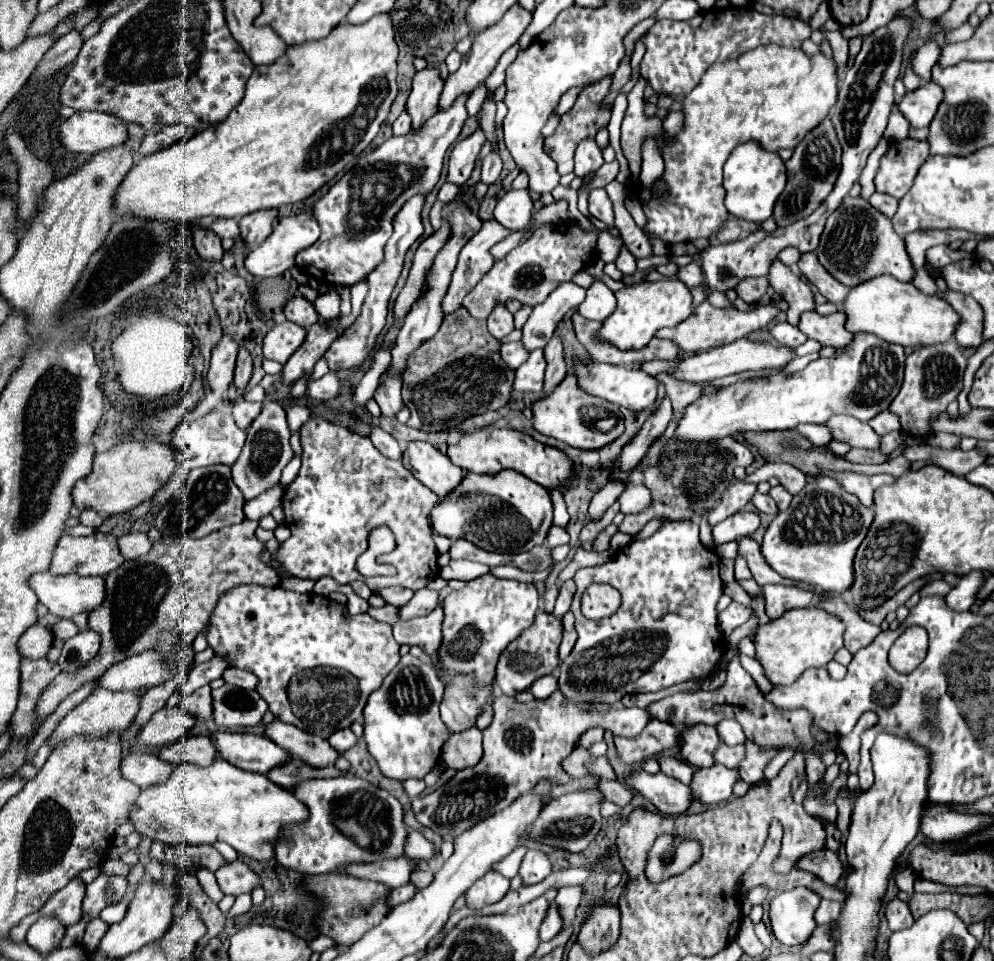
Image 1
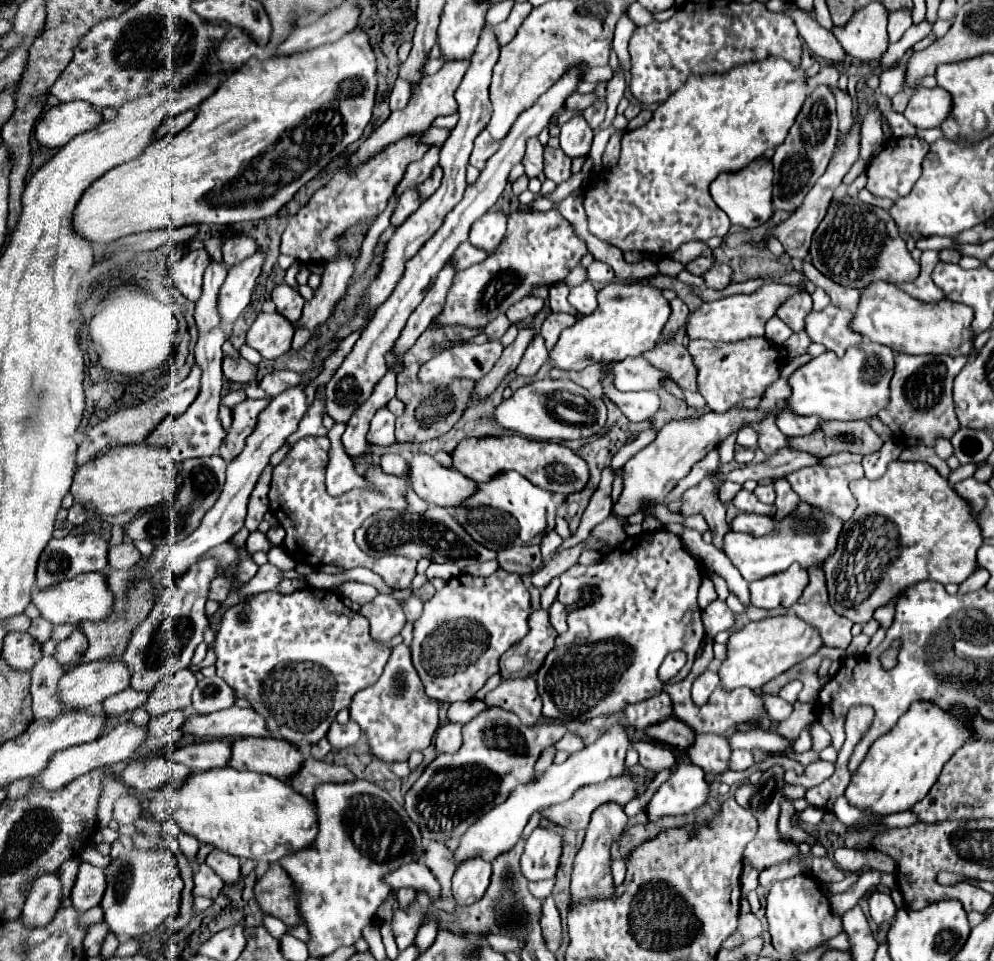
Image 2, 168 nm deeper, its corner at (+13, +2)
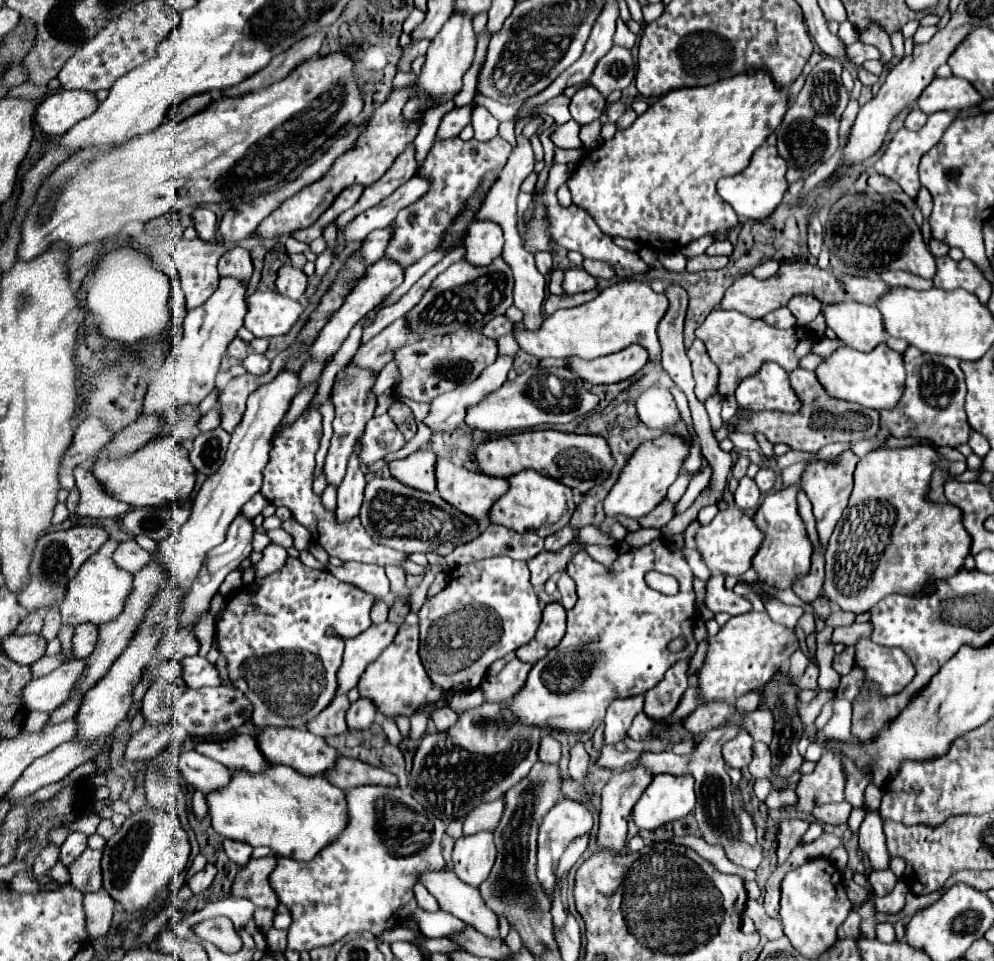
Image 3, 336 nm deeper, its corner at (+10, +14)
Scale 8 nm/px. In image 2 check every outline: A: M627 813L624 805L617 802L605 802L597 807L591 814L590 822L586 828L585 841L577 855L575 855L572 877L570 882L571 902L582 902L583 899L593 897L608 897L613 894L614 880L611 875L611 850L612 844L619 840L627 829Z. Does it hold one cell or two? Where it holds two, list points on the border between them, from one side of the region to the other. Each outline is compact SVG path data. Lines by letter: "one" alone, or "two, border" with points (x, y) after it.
A: one

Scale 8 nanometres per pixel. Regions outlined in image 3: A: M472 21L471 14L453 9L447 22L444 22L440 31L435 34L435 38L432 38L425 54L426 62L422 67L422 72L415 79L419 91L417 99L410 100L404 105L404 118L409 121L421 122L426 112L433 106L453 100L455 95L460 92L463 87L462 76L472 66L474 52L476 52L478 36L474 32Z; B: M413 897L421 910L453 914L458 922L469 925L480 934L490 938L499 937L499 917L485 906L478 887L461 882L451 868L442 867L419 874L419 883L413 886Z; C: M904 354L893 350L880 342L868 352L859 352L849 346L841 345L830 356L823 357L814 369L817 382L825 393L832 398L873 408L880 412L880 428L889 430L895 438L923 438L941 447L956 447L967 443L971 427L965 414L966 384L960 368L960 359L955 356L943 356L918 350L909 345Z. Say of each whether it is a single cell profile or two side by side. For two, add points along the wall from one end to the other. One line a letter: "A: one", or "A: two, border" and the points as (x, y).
A: one
B: two, border (419, 884), (437, 901), (439, 911)
C: two, border (903, 354), (902, 361), (905, 377), (899, 399), (892, 407), (878, 410)

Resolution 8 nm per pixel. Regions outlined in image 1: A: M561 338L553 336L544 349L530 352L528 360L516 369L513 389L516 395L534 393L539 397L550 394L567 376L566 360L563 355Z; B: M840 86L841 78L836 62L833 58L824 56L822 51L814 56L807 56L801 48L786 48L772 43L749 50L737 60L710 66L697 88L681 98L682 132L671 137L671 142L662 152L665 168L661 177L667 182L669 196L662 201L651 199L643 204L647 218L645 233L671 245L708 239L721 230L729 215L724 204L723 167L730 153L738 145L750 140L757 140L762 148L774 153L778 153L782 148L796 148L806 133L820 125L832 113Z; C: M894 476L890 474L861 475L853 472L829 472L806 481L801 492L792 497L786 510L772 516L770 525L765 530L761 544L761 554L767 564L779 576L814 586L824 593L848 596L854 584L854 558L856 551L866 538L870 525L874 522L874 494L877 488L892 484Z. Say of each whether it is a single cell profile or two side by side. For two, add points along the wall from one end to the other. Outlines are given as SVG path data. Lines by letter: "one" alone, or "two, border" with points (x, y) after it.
A: two, border (543, 349), (542, 352), (546, 364), (542, 394)
B: one
C: two, border (827, 475), (836, 479), (846, 490), (854, 494), (861, 503), (872, 507)

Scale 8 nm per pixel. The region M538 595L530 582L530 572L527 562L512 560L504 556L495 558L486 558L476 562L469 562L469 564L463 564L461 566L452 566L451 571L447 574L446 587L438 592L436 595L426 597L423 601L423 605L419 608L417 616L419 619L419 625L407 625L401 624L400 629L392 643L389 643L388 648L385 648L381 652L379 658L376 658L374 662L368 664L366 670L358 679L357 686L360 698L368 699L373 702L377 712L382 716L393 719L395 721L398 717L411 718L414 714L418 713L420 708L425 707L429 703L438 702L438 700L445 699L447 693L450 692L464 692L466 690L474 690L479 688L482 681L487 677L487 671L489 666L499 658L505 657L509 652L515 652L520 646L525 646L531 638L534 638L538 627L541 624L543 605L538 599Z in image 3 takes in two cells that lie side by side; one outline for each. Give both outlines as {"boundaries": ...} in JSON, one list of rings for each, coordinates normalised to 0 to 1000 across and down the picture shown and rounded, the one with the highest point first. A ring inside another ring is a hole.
{"boundaries":[[[[502,579],[455,589],[449,611],[441,618],[429,621],[420,637],[422,683],[433,708],[450,721],[482,716],[495,690],[528,672],[539,661],[547,632],[541,622],[533,606],[530,585]]],[[[407,648],[403,649],[395,668],[383,678],[381,685],[370,691],[357,715],[362,720],[362,726],[375,730],[379,741],[395,750],[400,746],[413,747],[423,737],[448,727],[450,722],[437,713],[425,692],[422,683],[422,650]]]]}

